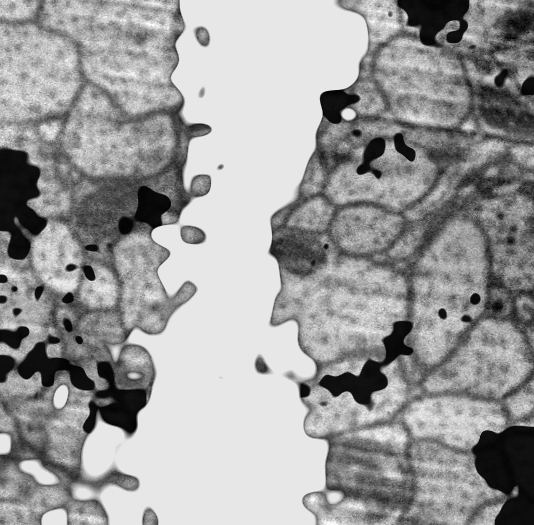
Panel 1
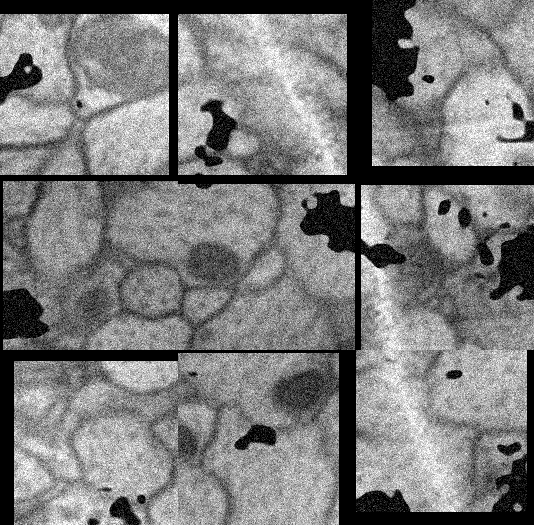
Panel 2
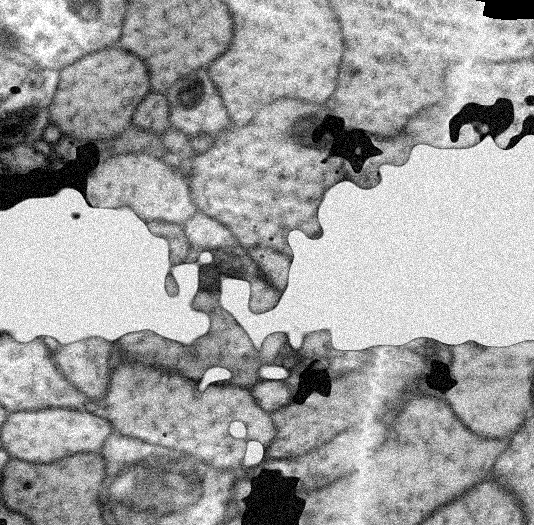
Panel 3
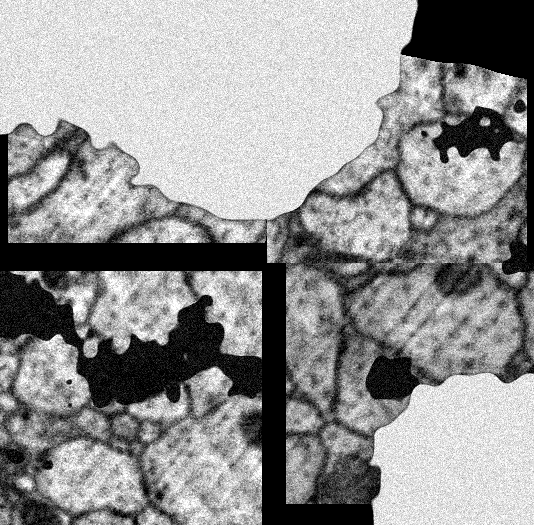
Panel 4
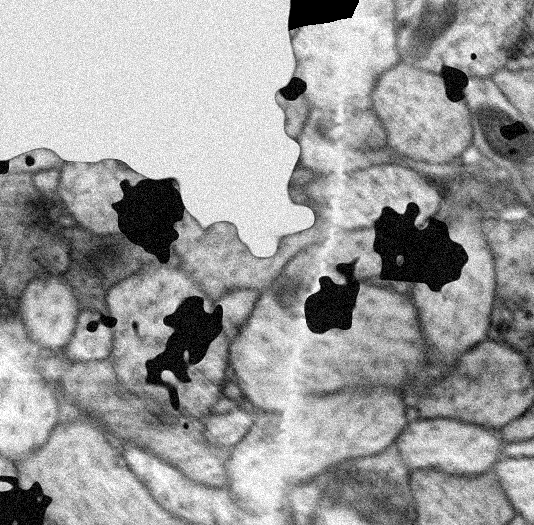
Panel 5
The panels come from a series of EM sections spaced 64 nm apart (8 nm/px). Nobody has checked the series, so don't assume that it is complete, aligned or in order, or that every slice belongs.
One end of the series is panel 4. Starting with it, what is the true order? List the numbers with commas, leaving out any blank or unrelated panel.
4, 2, 3, 1, 5

